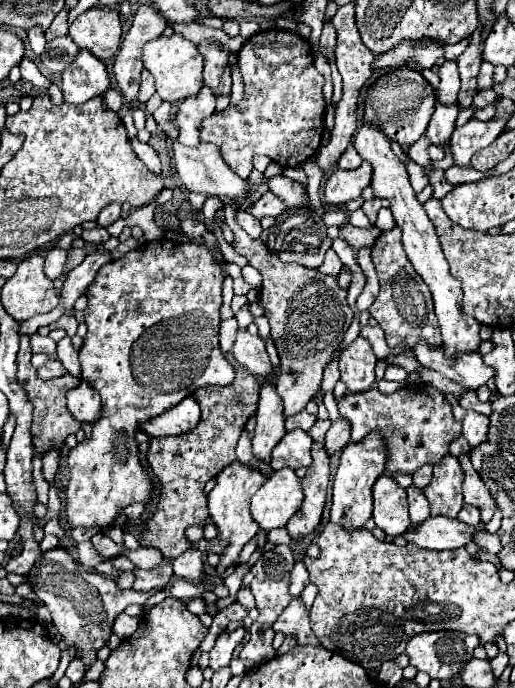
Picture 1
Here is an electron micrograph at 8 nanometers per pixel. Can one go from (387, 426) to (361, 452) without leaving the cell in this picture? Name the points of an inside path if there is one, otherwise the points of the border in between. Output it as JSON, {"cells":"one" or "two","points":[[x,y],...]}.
{"cells":"two","points":[[350,442],[362,442],[364,438],[367,438],[367,435],[372,433],[380,434],[384,439],[387,452],[384,474]]}

